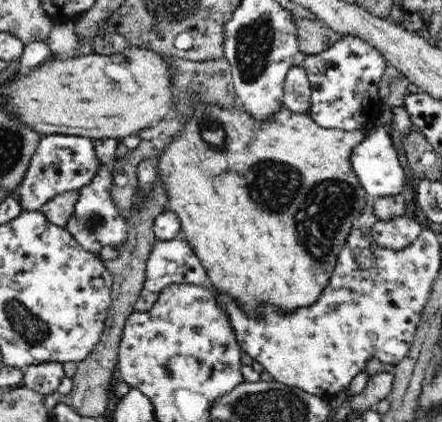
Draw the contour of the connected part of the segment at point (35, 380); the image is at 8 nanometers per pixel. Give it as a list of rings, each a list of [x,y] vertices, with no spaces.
[[[52,361],[29,365],[23,370],[24,386],[44,396],[55,393],[65,378],[63,365]]]

